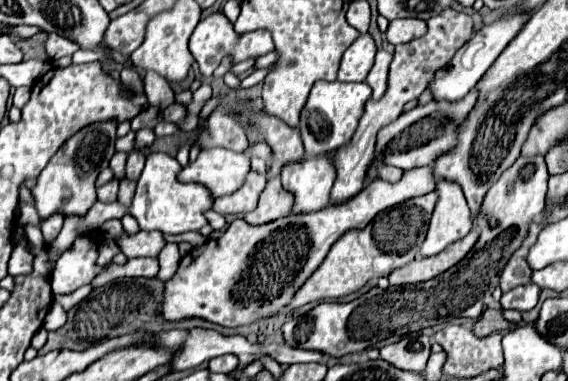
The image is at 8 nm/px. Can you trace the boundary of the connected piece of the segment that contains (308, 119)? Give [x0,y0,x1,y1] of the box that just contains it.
[300,81,372,155]

